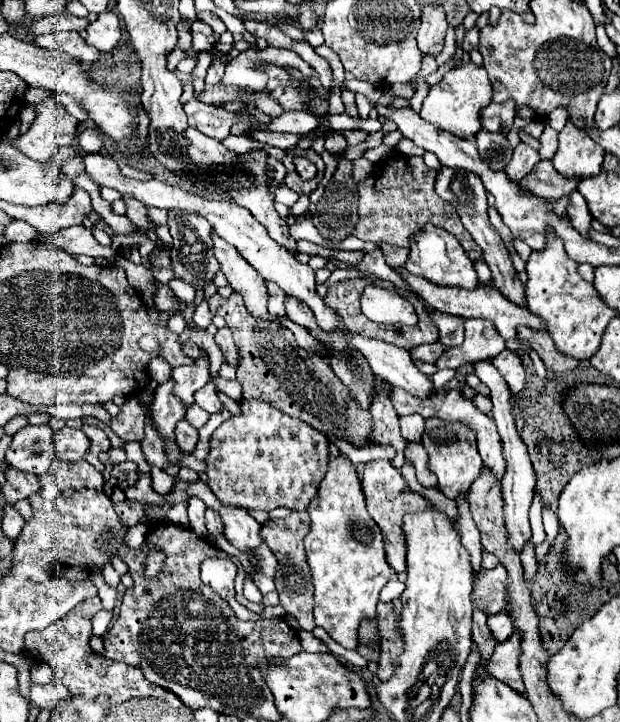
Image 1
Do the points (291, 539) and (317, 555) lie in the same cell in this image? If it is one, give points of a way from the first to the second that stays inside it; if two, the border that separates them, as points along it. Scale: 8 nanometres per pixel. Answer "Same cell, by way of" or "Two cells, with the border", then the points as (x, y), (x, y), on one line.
Two cells, with the border (307, 511), (311, 518), (311, 524), (310, 531), (304, 538), (303, 543), (314, 585), (313, 617), (315, 618), (316, 626)

